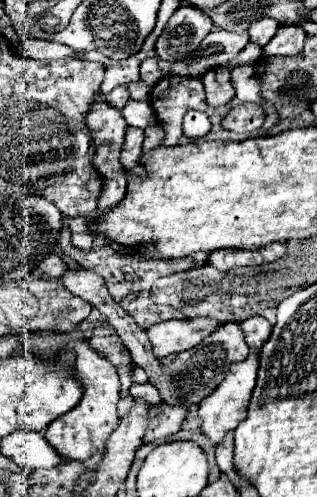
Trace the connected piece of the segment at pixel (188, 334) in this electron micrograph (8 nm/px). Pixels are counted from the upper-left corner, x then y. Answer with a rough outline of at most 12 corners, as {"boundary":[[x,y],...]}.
{"boundary":[[166,320],[146,330],[154,356],[194,348],[220,322]]}

